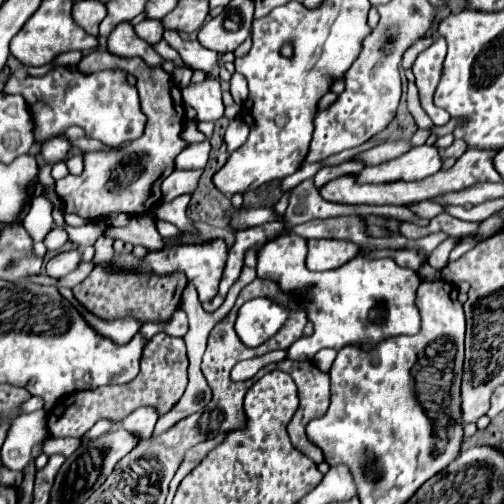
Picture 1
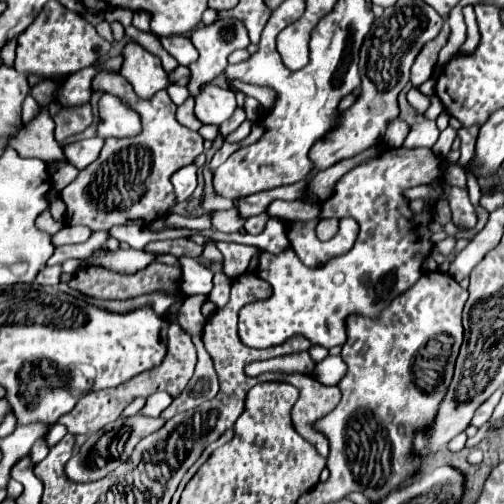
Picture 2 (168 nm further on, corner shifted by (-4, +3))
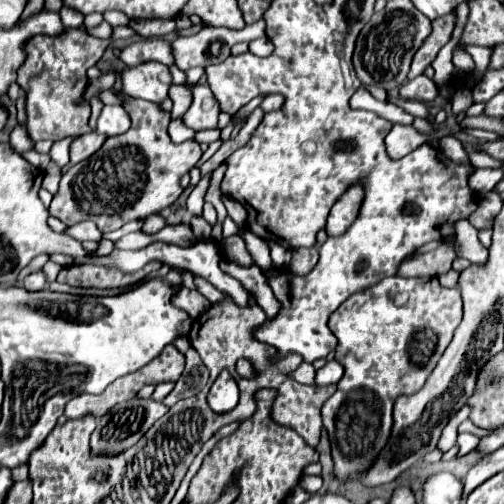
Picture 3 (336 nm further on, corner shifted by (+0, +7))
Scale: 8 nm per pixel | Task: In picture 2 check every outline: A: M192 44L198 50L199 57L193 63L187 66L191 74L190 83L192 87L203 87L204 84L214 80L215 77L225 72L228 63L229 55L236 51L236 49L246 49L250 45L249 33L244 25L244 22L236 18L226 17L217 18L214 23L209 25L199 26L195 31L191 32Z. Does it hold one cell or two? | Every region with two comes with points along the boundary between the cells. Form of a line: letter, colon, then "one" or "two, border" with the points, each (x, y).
A: one

